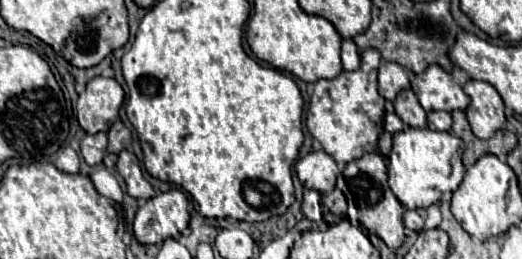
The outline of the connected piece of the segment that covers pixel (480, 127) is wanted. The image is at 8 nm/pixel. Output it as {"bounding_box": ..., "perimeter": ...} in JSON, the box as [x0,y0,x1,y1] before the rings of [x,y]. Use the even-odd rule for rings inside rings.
{"bounding_box":[463,79,505,139],"perimeter":[[[471,79],[465,83],[463,89],[471,97],[471,105],[465,113],[477,137],[489,139],[497,129],[505,127],[505,105],[495,87]]]}

